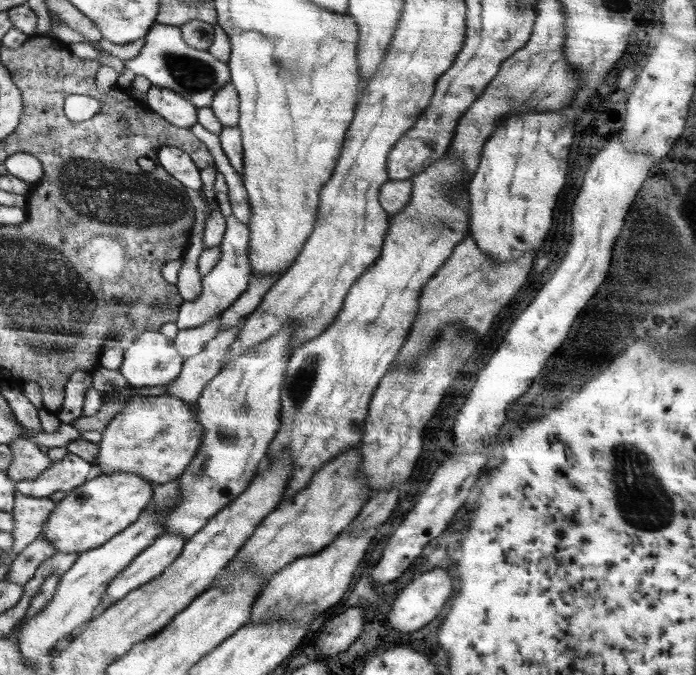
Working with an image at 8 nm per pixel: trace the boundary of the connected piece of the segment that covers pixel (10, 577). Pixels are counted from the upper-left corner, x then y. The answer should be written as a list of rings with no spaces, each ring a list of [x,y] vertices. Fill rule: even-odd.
[[[40,534],[38,539],[28,544],[20,554],[16,555],[16,558],[9,564],[9,571],[4,579],[24,586],[35,575],[38,565],[57,552],[50,545],[50,541]]]

